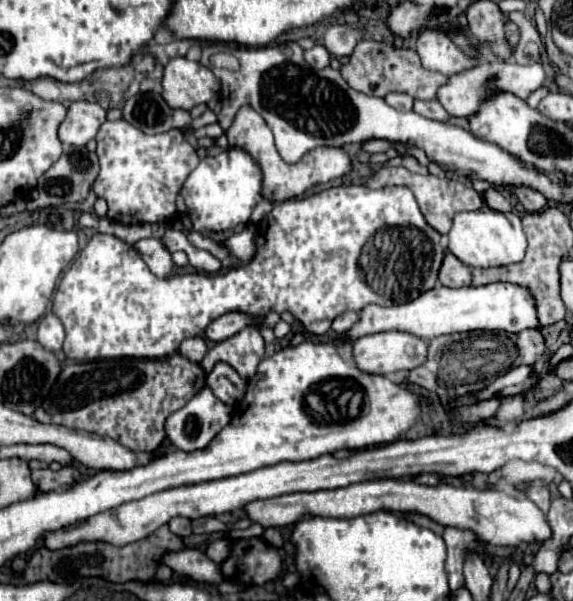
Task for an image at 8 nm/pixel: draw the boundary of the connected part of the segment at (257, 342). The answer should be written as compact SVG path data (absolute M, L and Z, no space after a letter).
M245 326L233 338L217 342L203 358L201 366L205 372L211 372L217 362L225 362L237 370L243 380L249 380L263 358L265 342L257 326Z

